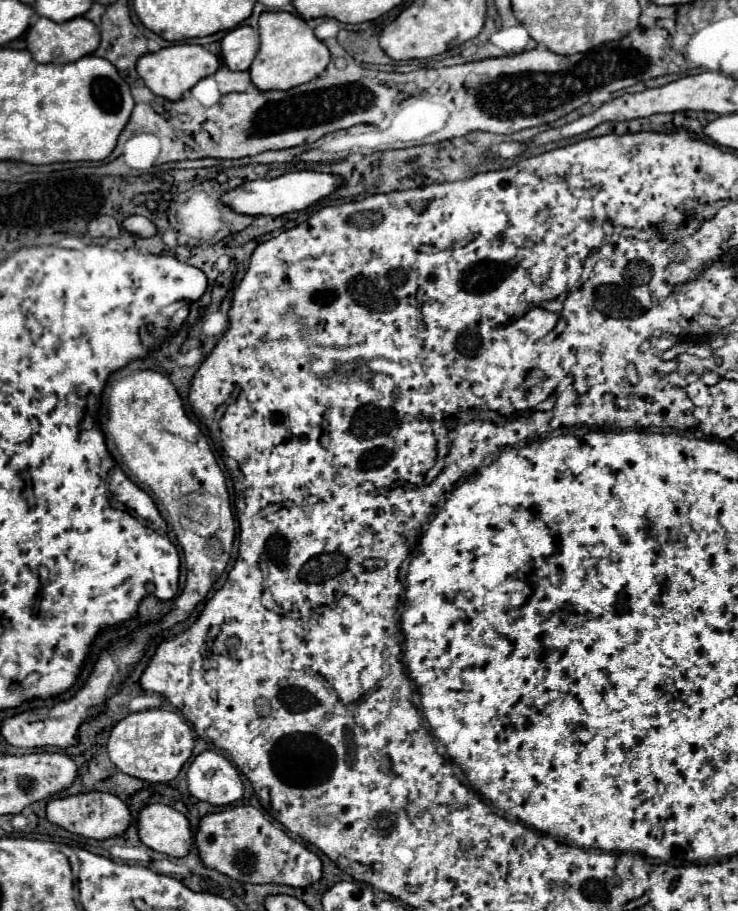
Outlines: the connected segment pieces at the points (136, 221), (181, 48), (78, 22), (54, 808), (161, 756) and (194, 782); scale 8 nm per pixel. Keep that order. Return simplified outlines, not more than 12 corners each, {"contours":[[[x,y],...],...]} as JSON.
{"contours":[[[140,215],[128,217],[122,223],[126,231],[152,237],[154,223]],[[188,43],[146,53],[136,71],[154,95],[182,99],[220,59]],[[86,17],[38,19],[26,45],[38,63],[72,63],[98,49]],[[94,791],[52,799],[50,823],[96,841],[130,827],[128,805]],[[150,709],[110,733],[126,775],[168,783],[194,749],[188,721]],[[202,751],[188,769],[188,789],[216,807],[242,799],[232,761]]]}

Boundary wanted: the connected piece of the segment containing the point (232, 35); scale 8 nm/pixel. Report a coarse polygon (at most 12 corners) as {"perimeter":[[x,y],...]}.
{"perimeter":[[248,25],[228,31],[222,59],[246,71],[258,51],[258,31]]}

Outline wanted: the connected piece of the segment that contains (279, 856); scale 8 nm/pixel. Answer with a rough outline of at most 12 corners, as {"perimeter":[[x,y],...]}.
{"perimeter":[[238,805],[206,815],[200,859],[242,883],[308,887],[322,861]]}

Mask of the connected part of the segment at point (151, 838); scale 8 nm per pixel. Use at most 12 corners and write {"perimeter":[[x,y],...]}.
{"perimeter":[[168,805],[140,811],[140,841],[168,857],[186,857],[190,821]]}

